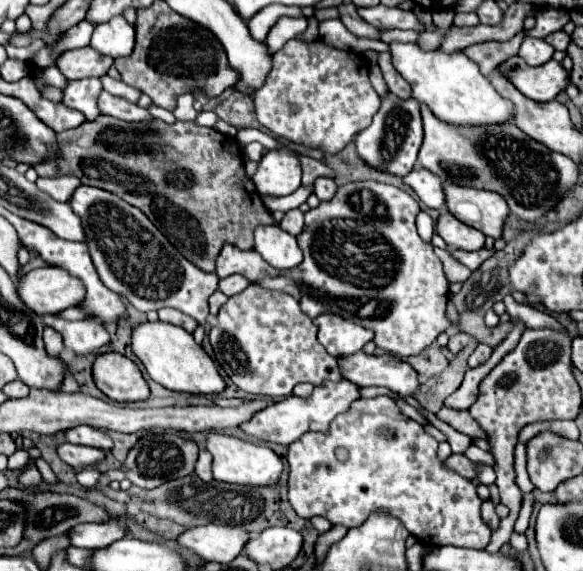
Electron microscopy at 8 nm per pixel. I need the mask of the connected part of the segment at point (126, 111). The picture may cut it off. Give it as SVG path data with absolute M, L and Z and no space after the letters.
M100 92L98 108L100 108L102 114L114 116L114 118L124 120L124 122L142 122L142 120L150 120L152 118L148 114L148 110L140 108L138 104L126 102L124 98L118 98L118 96L112 96L112 94L106 94L106 92Z

